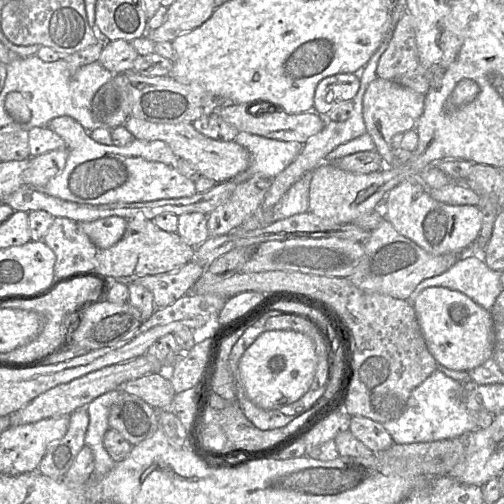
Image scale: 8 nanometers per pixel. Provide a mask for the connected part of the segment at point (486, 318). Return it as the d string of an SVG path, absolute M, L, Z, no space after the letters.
M429 287L416 298L414 310L427 348L438 364L468 372L492 358L494 323L491 313L467 295L446 287Z

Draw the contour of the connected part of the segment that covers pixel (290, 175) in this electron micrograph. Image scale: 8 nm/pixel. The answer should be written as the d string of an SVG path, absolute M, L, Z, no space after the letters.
M382 42L375 53L372 55L368 63L359 72L360 88L353 98L354 109L352 115L345 121L328 121L321 131L310 137L303 145L301 152L295 160L288 165L280 174L271 179L271 185L265 195L264 201L261 204L262 210L270 210L284 195L284 193L295 183L304 173L313 171L319 164L326 161L326 157L334 148L340 144L346 143L367 132L363 118L363 97L367 86L377 76L377 66L380 56L388 47L388 42Z

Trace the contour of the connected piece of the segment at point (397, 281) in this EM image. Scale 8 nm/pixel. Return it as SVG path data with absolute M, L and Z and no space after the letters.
M383 219L363 242L364 255L349 278L359 289L389 295L407 300L416 287L423 281L438 276L452 267L462 253L433 255L416 243L401 235L392 224Z

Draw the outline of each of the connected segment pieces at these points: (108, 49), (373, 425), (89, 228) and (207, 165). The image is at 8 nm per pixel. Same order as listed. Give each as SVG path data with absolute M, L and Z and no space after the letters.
M105 40L98 62L114 74L133 70L134 61L139 53L127 40Z
M351 416L349 431L372 452L384 452L394 444L383 424L363 416Z
M110 216L81 224L84 233L98 249L107 249L118 243L124 236L128 220L119 216Z
M129 117L124 126L133 135L134 139L165 142L178 158L189 161L199 170L201 176L210 178L216 183L228 181L246 170L251 160L250 153L245 147L235 141L209 138L197 131L192 123L153 123Z

